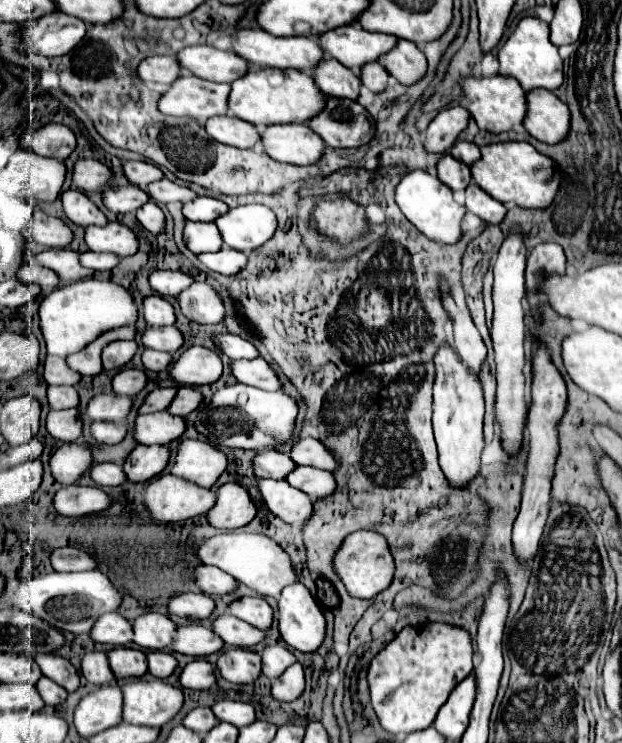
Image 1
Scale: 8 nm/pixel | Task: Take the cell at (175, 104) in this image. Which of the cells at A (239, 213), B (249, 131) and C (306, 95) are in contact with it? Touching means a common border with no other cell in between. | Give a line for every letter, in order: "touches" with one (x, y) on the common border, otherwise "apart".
A: apart
B: touches (215, 116)
C: touches (228, 99)

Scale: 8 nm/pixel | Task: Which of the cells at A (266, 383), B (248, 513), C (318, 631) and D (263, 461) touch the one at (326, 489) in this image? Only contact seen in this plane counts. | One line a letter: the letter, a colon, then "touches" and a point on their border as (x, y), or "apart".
A: apart
B: apart
C: apart
D: touches (291, 472)

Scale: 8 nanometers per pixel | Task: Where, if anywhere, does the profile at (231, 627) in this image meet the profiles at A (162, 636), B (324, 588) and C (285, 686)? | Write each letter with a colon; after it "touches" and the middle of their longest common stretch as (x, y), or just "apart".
A: apart
B: apart
C: apart

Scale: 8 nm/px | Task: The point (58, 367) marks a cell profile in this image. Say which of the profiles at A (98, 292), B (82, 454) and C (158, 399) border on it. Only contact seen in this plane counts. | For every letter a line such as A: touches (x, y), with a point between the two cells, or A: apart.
A: touches (56, 356)
B: apart
C: apart

